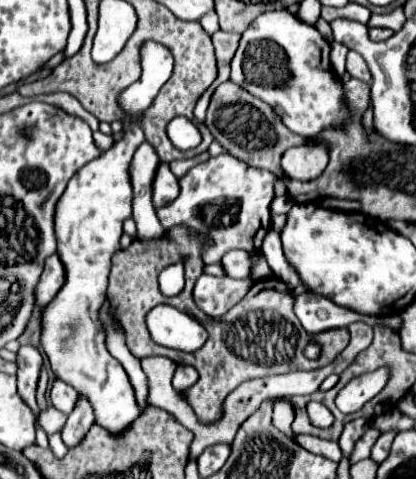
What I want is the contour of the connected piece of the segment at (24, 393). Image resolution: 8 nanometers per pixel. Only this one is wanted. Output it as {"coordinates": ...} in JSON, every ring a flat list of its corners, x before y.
{"coordinates":[[20,347,18,351,18,393,20,397,32,407,32,411,38,415,38,405,36,405,36,387,42,371,42,353,36,347]]}

